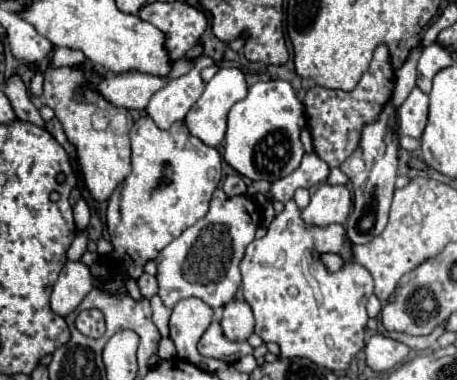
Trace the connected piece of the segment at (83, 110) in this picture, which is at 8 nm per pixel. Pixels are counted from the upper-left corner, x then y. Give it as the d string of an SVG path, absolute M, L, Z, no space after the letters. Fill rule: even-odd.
M46 68L44 70L44 94L32 96L32 102L36 108L40 104L46 104L54 110L56 118L62 122L64 132L70 140L70 144L76 148L78 164L84 174L84 182L96 202L104 202L112 196L114 188L130 174L130 126L134 124L130 112L126 108L116 108L110 102L106 102L98 92L86 88L88 80L84 78L84 72L78 68ZM98 108L106 108L110 114L110 124L106 130L98 132L92 128L92 114Z

